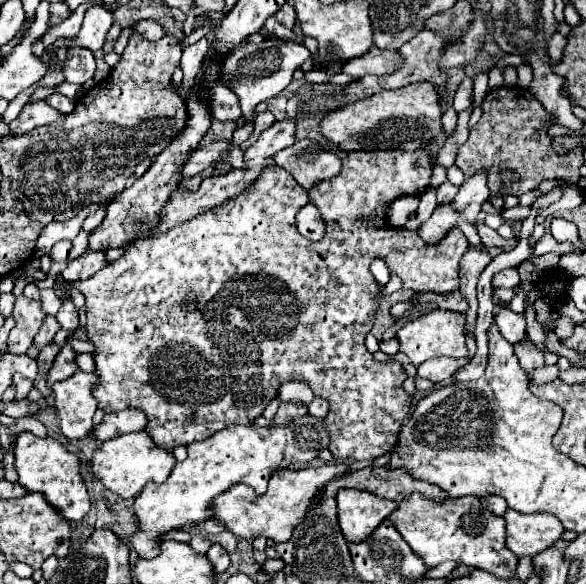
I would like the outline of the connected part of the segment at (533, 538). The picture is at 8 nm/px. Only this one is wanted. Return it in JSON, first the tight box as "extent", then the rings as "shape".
{"extent":[507,508,565,556],"shape":[[[507,508],[507,548],[517,556],[535,556],[553,546],[565,532],[563,524],[547,512],[519,514]]]}

